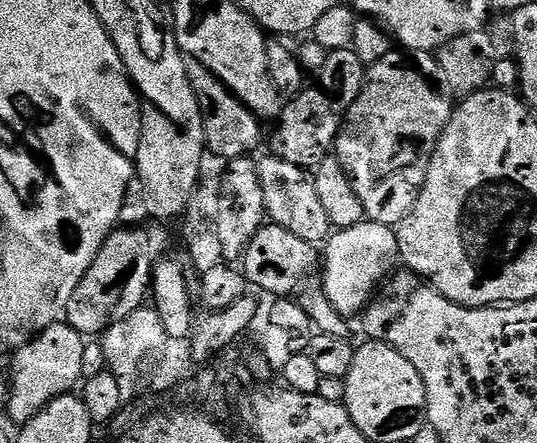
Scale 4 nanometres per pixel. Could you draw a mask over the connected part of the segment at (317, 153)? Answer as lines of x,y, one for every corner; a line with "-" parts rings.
319,88
309,89
302,89
282,107
275,124
277,130
273,134
272,153
287,160
287,164
313,168
330,157
341,127
341,118
336,105

